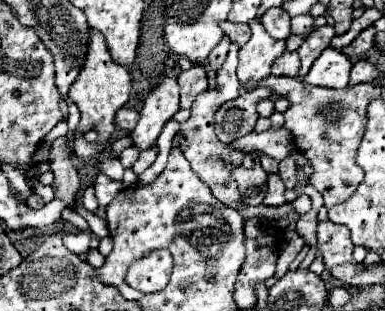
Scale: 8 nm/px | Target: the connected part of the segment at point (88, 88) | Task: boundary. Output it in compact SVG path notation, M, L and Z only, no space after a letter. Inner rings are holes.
M91 29L91 37L89 37L89 51L87 51L87 61L77 77L77 81L71 85L69 89L69 99L79 107L81 111L81 121L75 129L75 141L73 141L73 153L77 155L79 161L83 163L97 163L99 161L99 153L105 151L107 143L113 139L115 135L115 113L127 103L129 99L129 91L131 91L131 75L129 69L115 63L109 57L109 49L105 45L105 37ZM87 131L97 131L97 139L93 143L85 141L83 135Z

